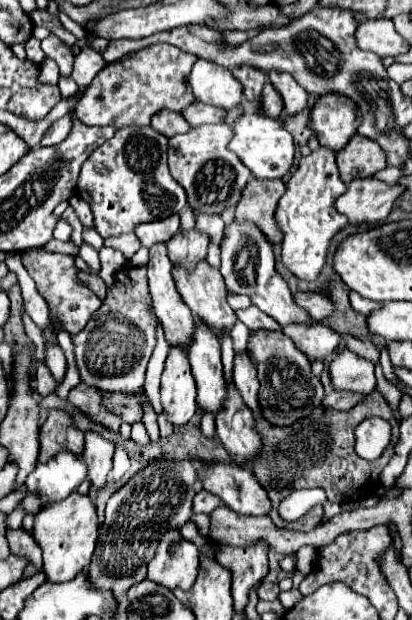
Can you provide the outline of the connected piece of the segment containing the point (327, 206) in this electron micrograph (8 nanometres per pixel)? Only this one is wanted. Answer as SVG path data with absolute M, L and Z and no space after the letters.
M319 147L317 151L311 151L307 157L301 157L297 171L287 183L287 191L283 193L275 219L285 233L283 239L283 263L285 267L295 273L299 279L313 281L321 267L325 265L327 249L337 231L341 231L347 221L345 215L337 213L333 209L333 203L341 193L345 193L347 185L339 177L339 169L335 163L335 151L329 147Z

